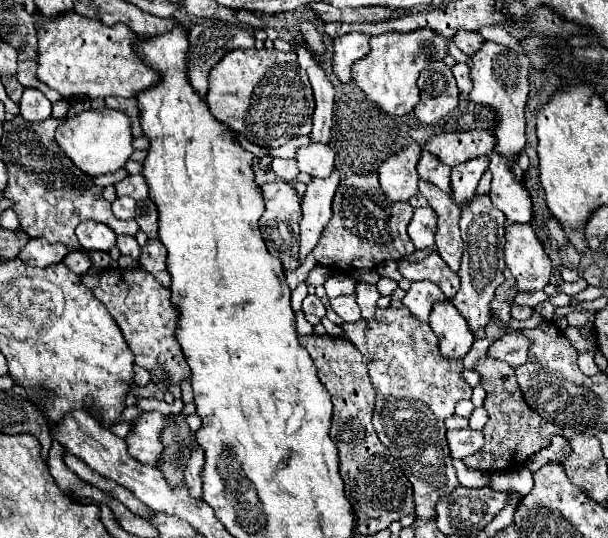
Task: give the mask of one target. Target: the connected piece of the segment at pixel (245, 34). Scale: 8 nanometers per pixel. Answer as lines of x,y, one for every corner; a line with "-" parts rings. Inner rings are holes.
202,20
198,24
194,24
190,30
188,30
188,52
186,52
186,68
188,68
188,80
190,80
190,86
202,96
206,98
206,92
208,92
208,76
210,76
210,70
232,50
236,48
254,48
254,42
256,38
248,32
248,30
242,30
238,28
236,24
230,24
230,22
222,22
222,20

